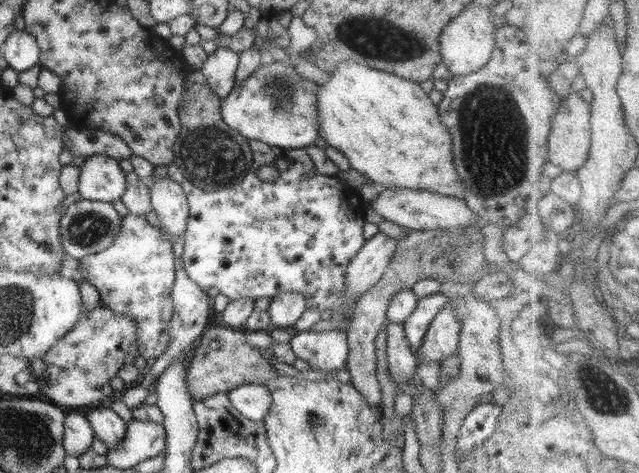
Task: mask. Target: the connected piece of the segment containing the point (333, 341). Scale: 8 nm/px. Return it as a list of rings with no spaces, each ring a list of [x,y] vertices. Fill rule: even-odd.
[[[300,331],[289,343],[297,358],[308,362],[311,370],[334,374],[346,369],[349,352],[346,331]]]

